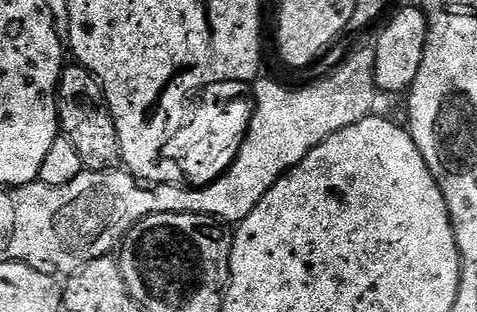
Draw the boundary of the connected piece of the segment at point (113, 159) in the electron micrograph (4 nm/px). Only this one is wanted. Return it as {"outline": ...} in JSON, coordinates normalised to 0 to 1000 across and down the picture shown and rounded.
{"outline":[[[161,202],[140,205],[132,218],[122,269],[122,385],[126,413],[151,458],[151,471],[159,471],[174,545],[191,554],[226,554],[245,545],[256,529],[252,446],[243,433],[243,394],[231,378],[231,346],[222,327],[214,272],[178,215]]]}

